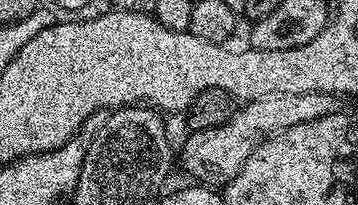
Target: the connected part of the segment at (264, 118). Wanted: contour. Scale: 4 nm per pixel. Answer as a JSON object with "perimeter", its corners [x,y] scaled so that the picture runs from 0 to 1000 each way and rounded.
{"perimeter":[[[777,449],[740,459],[715,488],[687,493],[659,541],[654,576],[603,624],[534,644],[514,693],[511,727],[497,727],[494,780],[536,859],[536,883],[567,907],[628,907],[684,810],[684,790],[757,663],[807,634],[818,615],[841,615],[852,595],[874,595],[885,576],[908,576],[919,556],[950,541],[950,473],[933,449]]]}

